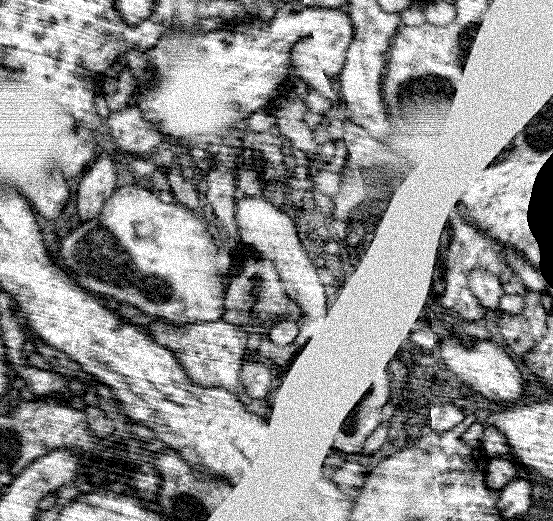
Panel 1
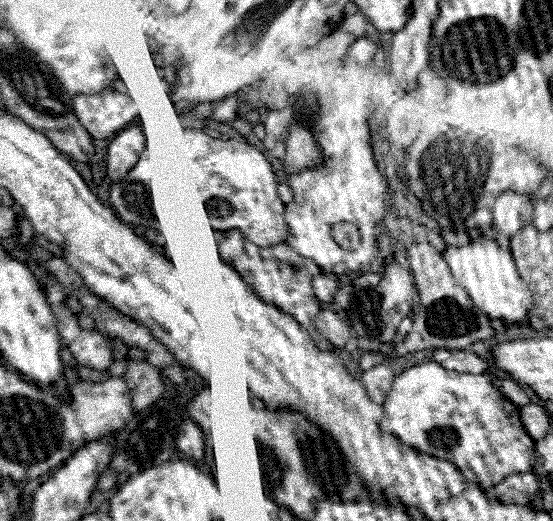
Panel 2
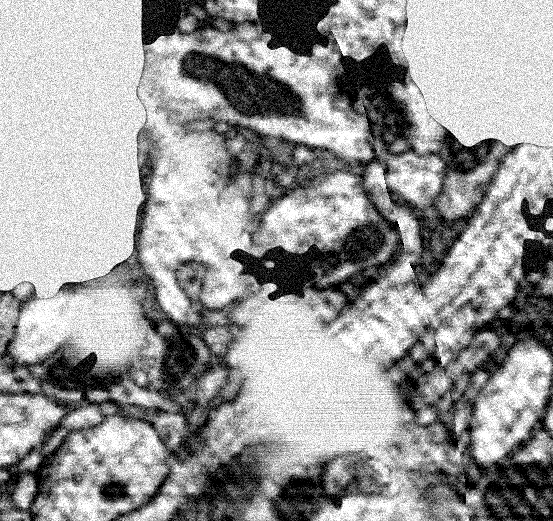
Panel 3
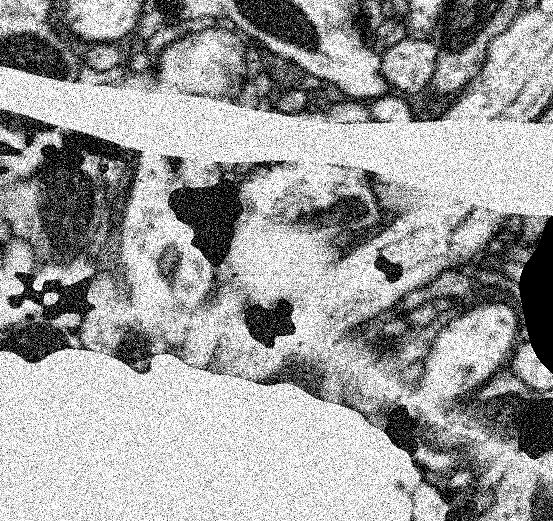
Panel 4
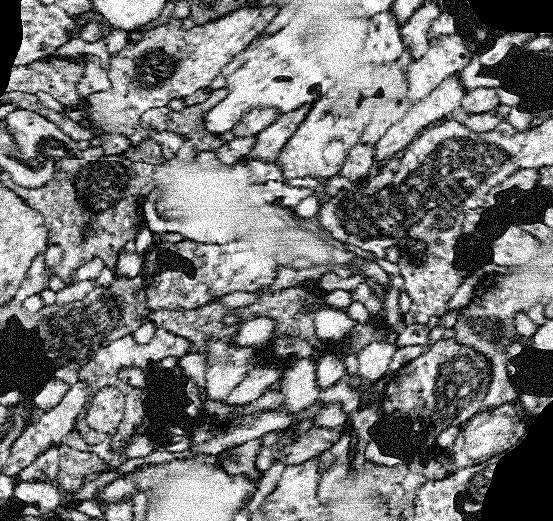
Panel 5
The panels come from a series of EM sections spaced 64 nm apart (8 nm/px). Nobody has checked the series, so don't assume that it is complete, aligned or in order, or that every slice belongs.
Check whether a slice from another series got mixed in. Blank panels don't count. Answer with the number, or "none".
5

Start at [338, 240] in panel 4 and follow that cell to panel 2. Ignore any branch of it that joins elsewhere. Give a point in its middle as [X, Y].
[158, 239]

